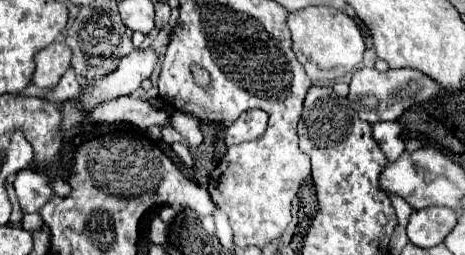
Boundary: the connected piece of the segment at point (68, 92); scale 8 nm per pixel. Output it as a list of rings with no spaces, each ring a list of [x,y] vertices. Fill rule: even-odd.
[[[69,67],[69,69],[65,71],[65,75],[61,77],[61,81],[57,83],[57,87],[47,95],[47,99],[59,103],[59,101],[63,101],[63,99],[79,99],[79,95],[81,95],[81,87],[79,87],[77,81],[75,81],[75,71],[73,71],[73,67]]]

